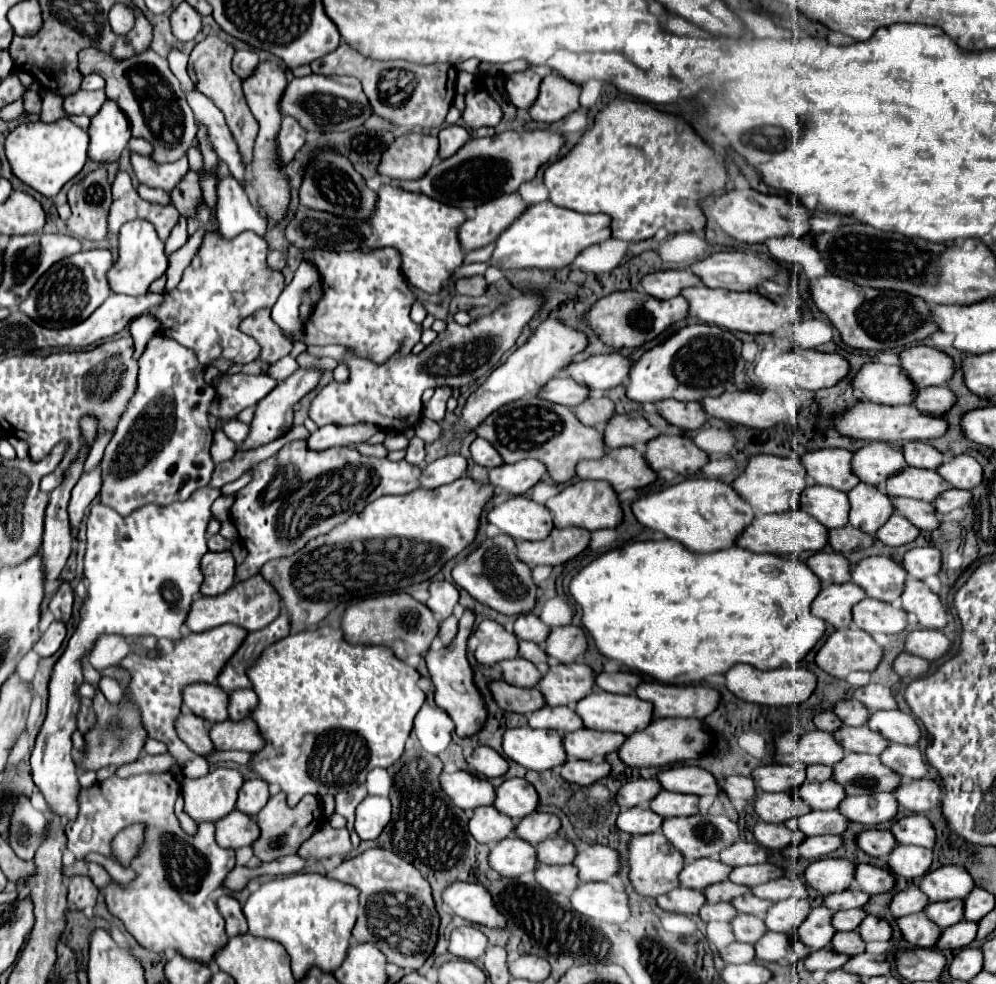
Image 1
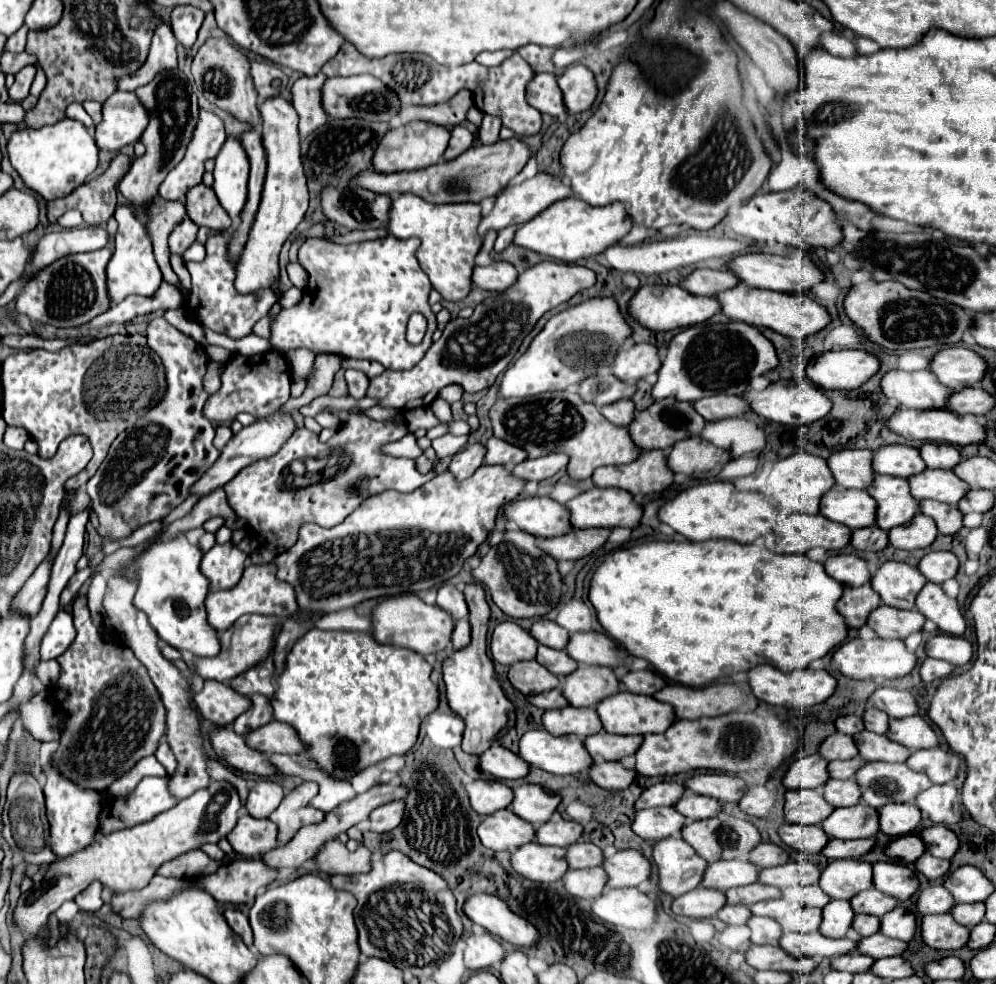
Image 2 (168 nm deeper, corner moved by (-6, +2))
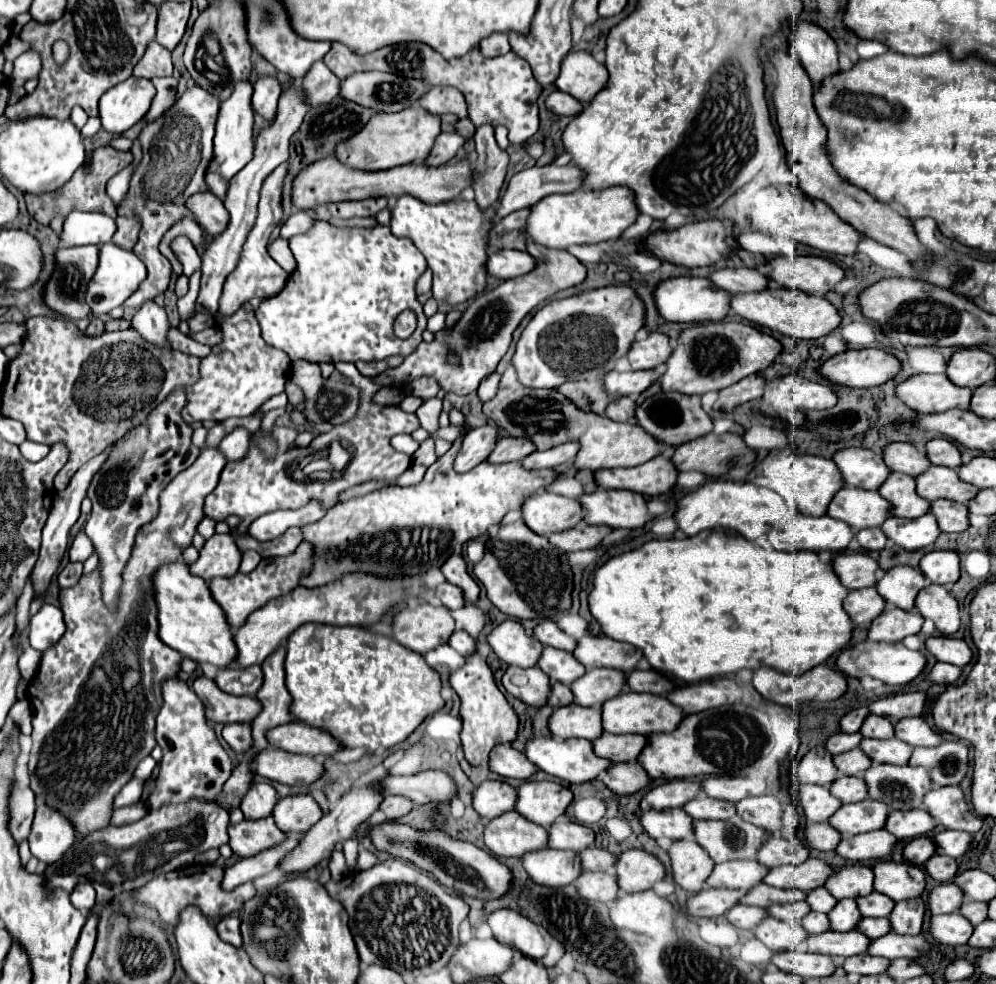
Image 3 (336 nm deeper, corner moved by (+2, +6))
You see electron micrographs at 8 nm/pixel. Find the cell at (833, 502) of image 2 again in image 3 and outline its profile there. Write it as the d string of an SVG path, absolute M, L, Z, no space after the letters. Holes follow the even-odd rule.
M845 486L831 500L827 514L847 522L853 532L859 532L863 528L879 528L891 516L891 502L879 492L863 492Z

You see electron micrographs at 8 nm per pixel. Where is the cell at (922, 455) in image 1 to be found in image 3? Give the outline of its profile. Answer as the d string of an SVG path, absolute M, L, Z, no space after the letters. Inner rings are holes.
M935 438L935 440L927 442L925 448L927 448L927 456L929 456L931 464L947 466L947 468L959 468L963 464L959 448L947 438Z

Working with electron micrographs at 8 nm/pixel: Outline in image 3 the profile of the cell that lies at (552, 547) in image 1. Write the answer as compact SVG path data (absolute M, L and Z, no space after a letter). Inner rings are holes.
M581 522L581 526L575 526L571 530L559 532L559 534L551 534L549 540L551 544L555 544L555 548L559 548L561 552L577 552L577 550L585 550L585 548L595 548L601 544L601 540L611 532L611 528L607 526L589 526L585 522Z

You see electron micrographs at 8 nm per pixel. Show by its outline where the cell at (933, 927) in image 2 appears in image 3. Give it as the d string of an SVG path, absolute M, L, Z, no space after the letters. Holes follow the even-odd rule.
M959 912L955 914L941 914L931 918L931 934L935 940L949 944L949 946L959 946L967 944L971 934L973 934L973 924L961 916Z

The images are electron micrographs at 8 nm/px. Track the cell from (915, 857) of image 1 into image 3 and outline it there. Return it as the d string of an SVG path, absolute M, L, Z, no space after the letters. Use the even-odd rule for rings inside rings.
M935 854L927 864L925 864L925 870L929 872L929 876L937 882L949 882L957 876L957 870L959 870L959 864L957 860L953 860L951 856L939 856Z

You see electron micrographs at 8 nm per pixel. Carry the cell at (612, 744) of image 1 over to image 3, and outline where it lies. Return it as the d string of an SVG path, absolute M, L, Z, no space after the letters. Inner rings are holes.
M603 732L601 738L593 742L593 750L597 756L617 762L635 762L641 754L641 750L647 744L647 736L641 734L607 734Z

